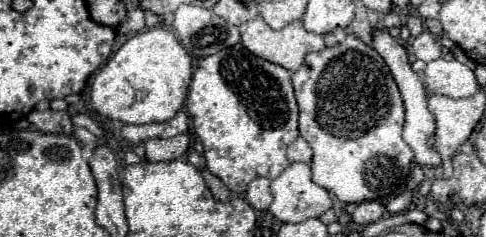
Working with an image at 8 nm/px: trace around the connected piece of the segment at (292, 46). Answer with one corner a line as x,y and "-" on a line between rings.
262,18
250,20
248,24
242,26
242,44
256,56
262,56
266,60
272,60
288,70
298,70
302,64
302,56
310,50
320,50
324,48
324,40
320,34
316,32
308,32
302,26
302,20
294,20
288,26
284,26
282,30
272,30

